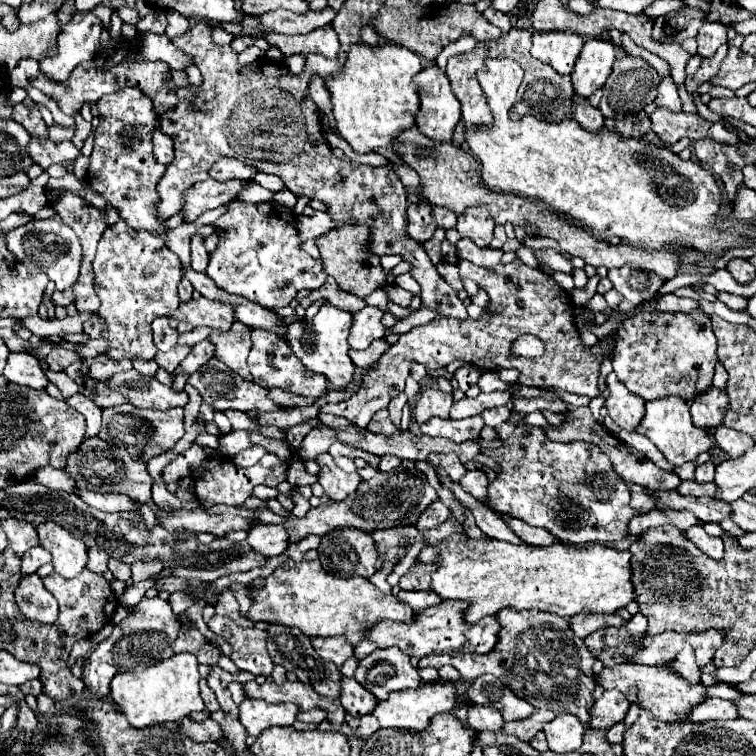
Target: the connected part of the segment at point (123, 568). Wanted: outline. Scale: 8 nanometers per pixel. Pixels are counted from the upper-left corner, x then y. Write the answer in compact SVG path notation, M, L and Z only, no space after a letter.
M110 558L110 560L108 560L108 570L114 574L114 578L118 578L118 580L122 580L122 582L130 580L130 566L124 564L124 562L120 562L120 560Z

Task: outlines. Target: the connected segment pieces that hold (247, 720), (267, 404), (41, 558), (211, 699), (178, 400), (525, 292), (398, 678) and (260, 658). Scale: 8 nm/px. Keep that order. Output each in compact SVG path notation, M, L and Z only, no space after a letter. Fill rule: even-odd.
M246 698L240 704L240 722L248 736L256 738L264 728L270 726L292 726L296 712L298 706L294 704L268 704L260 698Z
M212 358L212 362L206 362L196 374L190 374L188 384L192 384L202 400L206 404L210 404L214 410L240 410L240 412L248 412L248 410L262 410L262 412L270 412L270 410L278 410L280 406L276 406L268 396L266 396L266 388L256 386L254 382L246 382L242 376L238 376L234 370L230 370L224 362L220 362L218 358Z
M40 546L36 548L30 548L28 552L24 552L22 556L22 576L28 576L28 574L34 574L40 566L48 564L52 558L50 554L46 554Z
M202 678L200 680L200 692L202 692L202 698L204 698L204 710L202 712L196 712L196 714L190 714L190 718L192 720L206 720L214 710L218 710L218 700L216 700L216 696L214 696L214 692L212 692L212 688L208 686L208 682Z
M134 368L118 372L112 378L104 380L110 390L120 392L136 408L148 410L170 410L174 406L186 406L186 392L174 392L172 388L160 384L150 376L142 376Z
M460 260L458 268L460 268L460 275L462 277L472 278L482 290L488 292L488 296L492 300L492 306L488 308L492 312L492 318L482 316L476 322L472 322L470 318L468 320L440 318L440 320L432 320L432 322L428 322L424 326L412 328L410 332L402 334L394 346L388 348L388 352L380 358L380 362L372 364L372 370L368 370L362 376L360 388L348 400L342 400L342 402L336 402L336 404L324 404L320 408L320 412L331 413L334 416L344 416L352 424L356 424L360 428L366 428L368 422L370 422L370 418L380 408L388 408L390 400L404 390L404 382L410 376L410 368L414 364L424 364L428 370L434 370L434 368L442 368L446 364L450 364L456 358L464 358L468 364L472 364L472 366L476 366L480 370L516 368L518 372L522 372L520 378L518 378L518 382L526 384L526 386L538 386L538 388L550 388L550 386L554 386L554 388L562 388L562 390L574 392L574 394L598 396L598 384L596 384L596 380L600 376L600 360L592 358L590 352L588 352L588 348L582 346L580 334L578 334L578 328L576 328L576 322L574 322L574 304L570 300L570 294L566 290L562 290L554 282L554 278L550 278L542 270L526 266L524 262L512 262L512 264L496 266L494 270L484 270L480 266L474 266L470 262ZM526 332L538 336L546 344L546 352L544 352L542 358L510 358L510 344L512 344L512 340L518 338L520 334L526 334Z
M378 648L372 654L368 654L358 664L354 678L378 700L386 700L388 694L394 690L422 686L418 670L412 668L410 658L406 654L400 654L400 650L392 648L386 650Z
M214 615L208 622L208 628L216 634L222 634L232 644L232 662L254 676L270 676L272 674L272 660L266 650L268 634L260 628L242 628L228 616Z

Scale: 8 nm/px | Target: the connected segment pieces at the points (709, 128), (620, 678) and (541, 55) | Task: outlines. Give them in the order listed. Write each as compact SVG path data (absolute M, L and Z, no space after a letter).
M658 108L650 116L650 120L652 120L652 130L668 146L676 144L680 138L690 138L692 142L712 138L714 142L722 144L724 136L726 136L726 144L736 144L738 142L738 136L736 134L728 134L722 124L704 120L704 118L696 116L696 114L688 114L688 112L674 114L674 112L666 110L666 108Z
M620 664L612 668L604 668L600 674L594 676L596 684L602 686L604 690L618 688L622 694L630 694L632 688L636 688L636 704L640 708L646 708L652 712L658 720L664 722L674 722L680 716L686 716L692 706L700 704L704 700L704 686L688 686L670 666L642 666L642 664Z
M536 32L530 52L536 60L550 64L558 74L570 74L582 46L582 36L574 32Z

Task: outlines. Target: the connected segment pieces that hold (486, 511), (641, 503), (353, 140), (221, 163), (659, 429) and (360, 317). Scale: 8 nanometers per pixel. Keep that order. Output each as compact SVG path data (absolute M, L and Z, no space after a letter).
M436 470L436 474L444 482L444 486L448 486L448 490L452 490L452 496L472 512L472 516L476 520L476 526L486 536L496 538L496 540L504 540L504 542L512 542L516 546L532 546L532 544L526 544L524 540L520 540L514 534L514 530L502 520L502 516L496 514L488 504L476 502L476 498L472 498L468 492L464 492L458 482L448 482L448 474L440 474L440 470Z
M636 484L631 486L630 493L630 506L636 510L636 512L647 513L655 508L654 501L649 496L644 496L644 494L642 494L642 488L640 488L640 486L636 486Z
M356 44L348 54L344 70L332 80L326 80L326 88L332 94L336 126L356 154L370 154L380 146L396 152L396 136L416 128L420 94L416 92L414 76L420 70L420 58L404 46Z
M220 158L212 168L210 168L210 176L218 182L226 182L232 178L240 178L240 180L250 180L256 174L256 166L244 164L236 158Z
M666 396L662 400L646 402L646 414L636 426L636 432L650 438L672 466L682 466L684 462L694 460L700 452L706 452L712 446L710 434L692 424L690 404L686 404L682 398L676 396Z
M366 306L354 314L354 326L350 330L348 342L354 350L364 350L376 338L386 336L388 328L382 324L384 310L376 306Z

